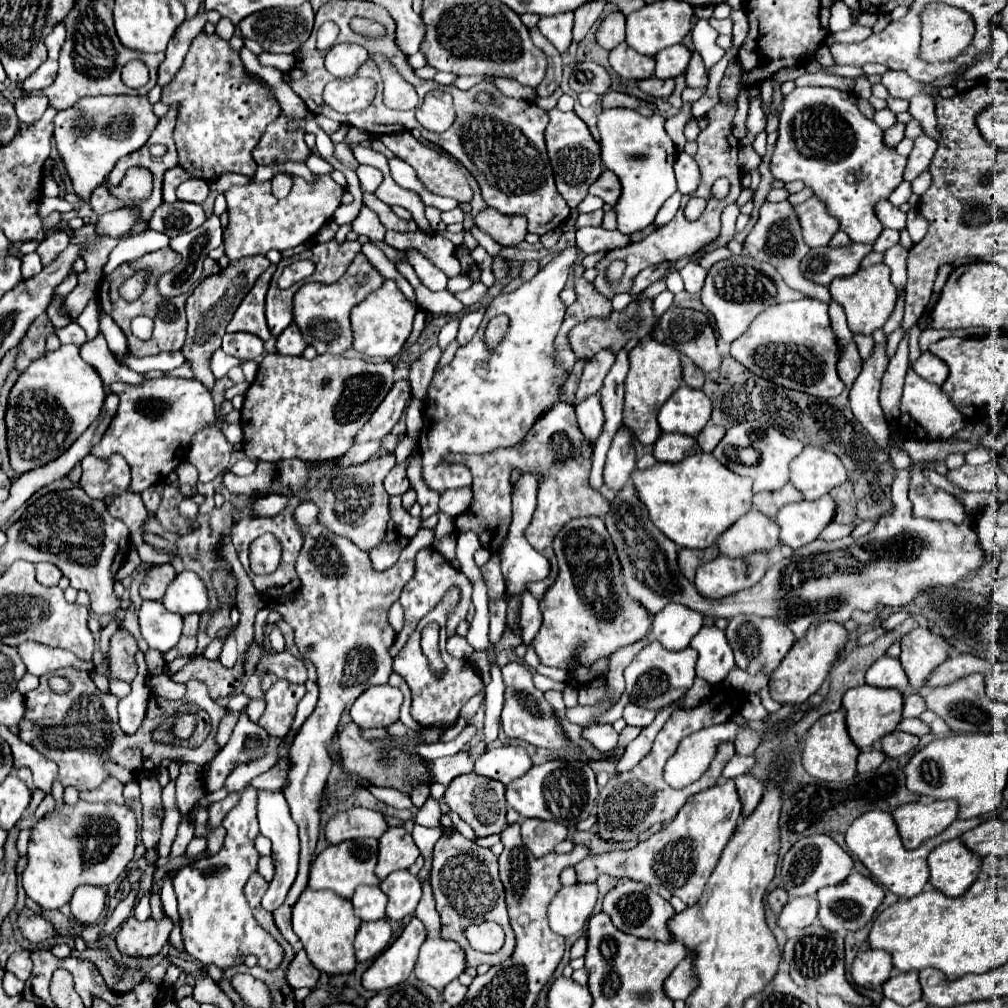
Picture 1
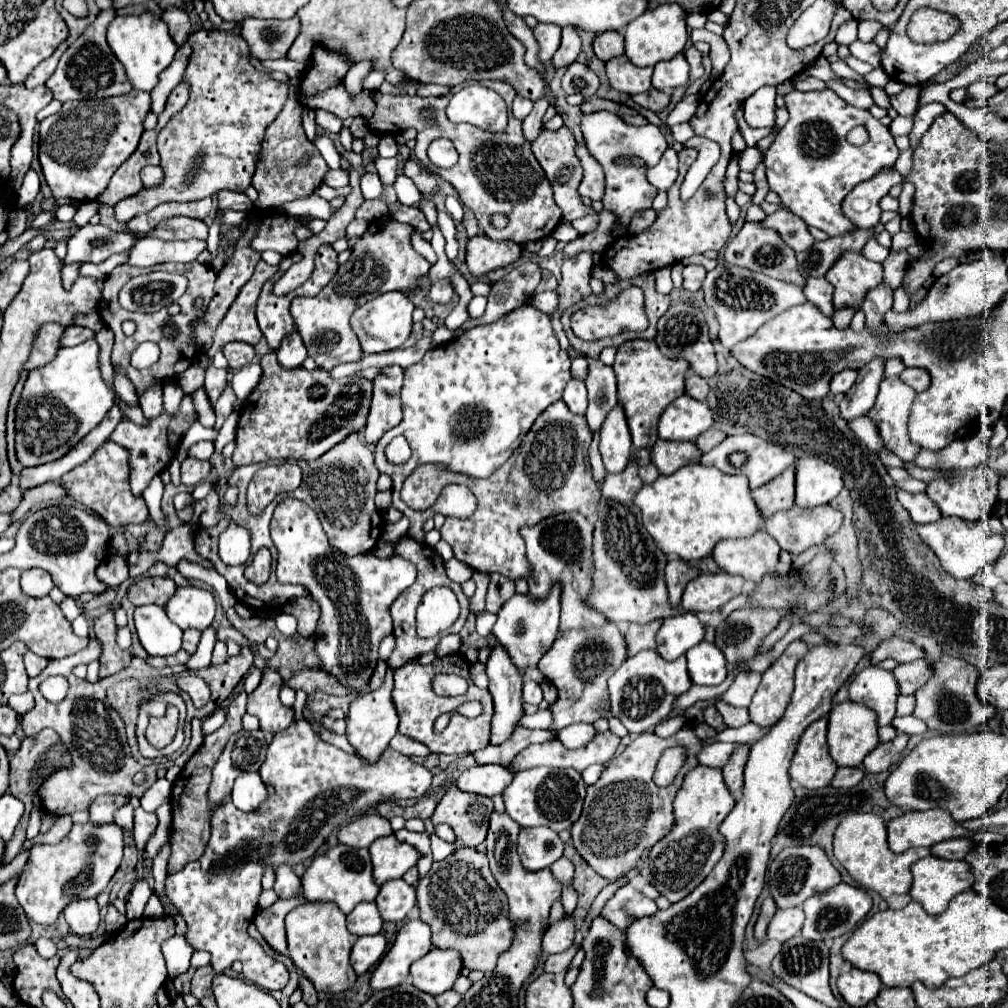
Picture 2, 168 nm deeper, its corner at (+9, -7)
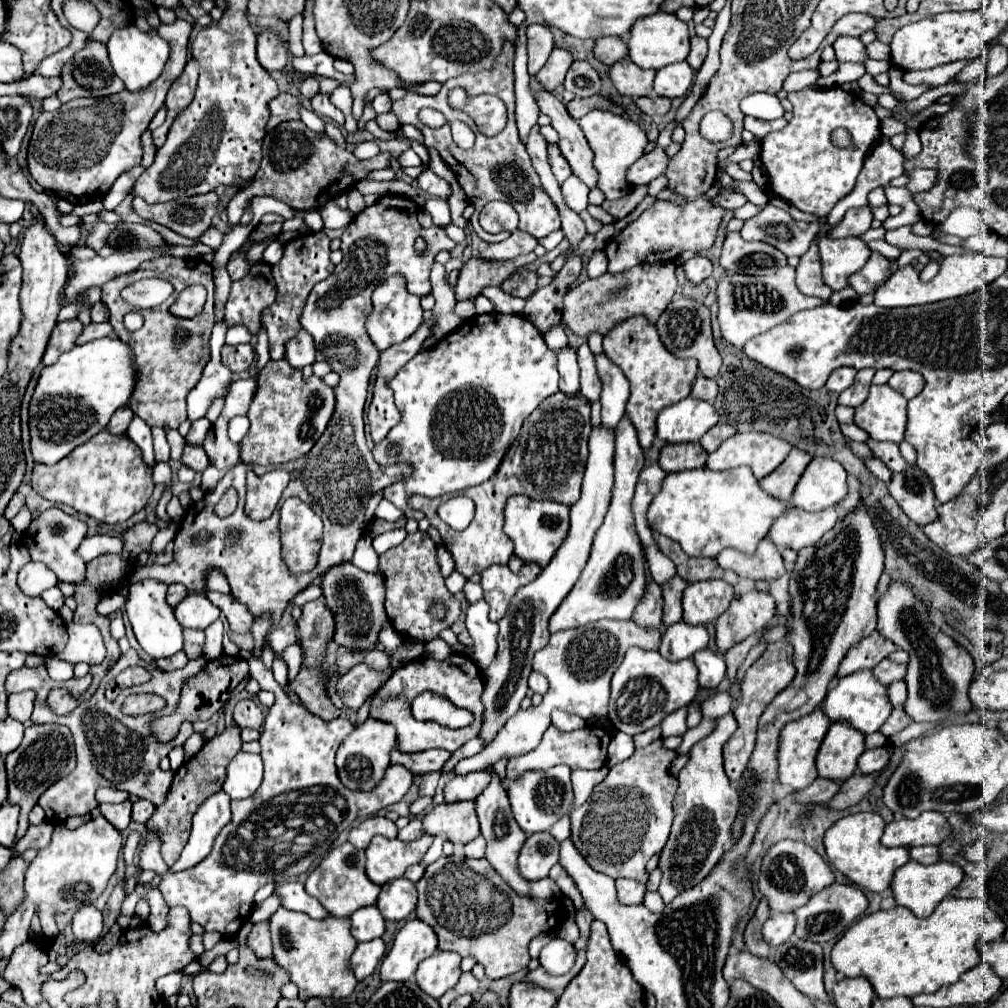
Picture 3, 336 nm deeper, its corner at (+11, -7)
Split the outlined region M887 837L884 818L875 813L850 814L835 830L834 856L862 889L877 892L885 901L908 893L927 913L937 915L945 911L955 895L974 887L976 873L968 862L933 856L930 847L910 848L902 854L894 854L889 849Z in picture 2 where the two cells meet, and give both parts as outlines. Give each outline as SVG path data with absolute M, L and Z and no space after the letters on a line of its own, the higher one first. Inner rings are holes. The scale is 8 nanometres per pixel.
M854 813L843 819L833 837L834 856L849 872L857 886L877 892L885 901L907 895L911 890L912 864L920 858L932 855L930 847L910 848L902 854L894 854L887 843L887 826L882 816L875 813Z
M933 855L920 858L917 862L913 863L911 872L913 880L908 894L913 900L920 902L923 909L926 909L926 912L932 915L942 914L955 895L974 887L976 881L974 868L968 862L964 860L944 860Z

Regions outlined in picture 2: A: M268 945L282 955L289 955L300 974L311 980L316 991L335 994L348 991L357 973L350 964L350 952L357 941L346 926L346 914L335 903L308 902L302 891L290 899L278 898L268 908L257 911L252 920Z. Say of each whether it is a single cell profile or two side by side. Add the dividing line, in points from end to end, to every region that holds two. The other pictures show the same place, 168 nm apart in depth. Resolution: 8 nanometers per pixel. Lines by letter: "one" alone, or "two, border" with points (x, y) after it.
A: two, border (306, 901), (293, 908), (284, 918), (288, 954)

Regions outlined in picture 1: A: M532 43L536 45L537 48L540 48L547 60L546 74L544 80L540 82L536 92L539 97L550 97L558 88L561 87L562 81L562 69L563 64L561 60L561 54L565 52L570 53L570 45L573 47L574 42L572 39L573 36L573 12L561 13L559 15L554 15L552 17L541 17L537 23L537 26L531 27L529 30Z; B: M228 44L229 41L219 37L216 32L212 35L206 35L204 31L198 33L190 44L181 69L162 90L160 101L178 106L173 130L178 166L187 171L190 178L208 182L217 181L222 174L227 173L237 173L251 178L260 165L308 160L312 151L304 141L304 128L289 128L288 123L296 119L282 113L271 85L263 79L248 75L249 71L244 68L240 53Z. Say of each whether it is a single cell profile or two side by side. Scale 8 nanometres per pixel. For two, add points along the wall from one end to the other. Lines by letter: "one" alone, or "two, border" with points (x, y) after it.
A: two, border (537, 25), (538, 30), (560, 54)
B: two, border (282, 114), (266, 126), (258, 144), (251, 152), (251, 157), (259, 165)

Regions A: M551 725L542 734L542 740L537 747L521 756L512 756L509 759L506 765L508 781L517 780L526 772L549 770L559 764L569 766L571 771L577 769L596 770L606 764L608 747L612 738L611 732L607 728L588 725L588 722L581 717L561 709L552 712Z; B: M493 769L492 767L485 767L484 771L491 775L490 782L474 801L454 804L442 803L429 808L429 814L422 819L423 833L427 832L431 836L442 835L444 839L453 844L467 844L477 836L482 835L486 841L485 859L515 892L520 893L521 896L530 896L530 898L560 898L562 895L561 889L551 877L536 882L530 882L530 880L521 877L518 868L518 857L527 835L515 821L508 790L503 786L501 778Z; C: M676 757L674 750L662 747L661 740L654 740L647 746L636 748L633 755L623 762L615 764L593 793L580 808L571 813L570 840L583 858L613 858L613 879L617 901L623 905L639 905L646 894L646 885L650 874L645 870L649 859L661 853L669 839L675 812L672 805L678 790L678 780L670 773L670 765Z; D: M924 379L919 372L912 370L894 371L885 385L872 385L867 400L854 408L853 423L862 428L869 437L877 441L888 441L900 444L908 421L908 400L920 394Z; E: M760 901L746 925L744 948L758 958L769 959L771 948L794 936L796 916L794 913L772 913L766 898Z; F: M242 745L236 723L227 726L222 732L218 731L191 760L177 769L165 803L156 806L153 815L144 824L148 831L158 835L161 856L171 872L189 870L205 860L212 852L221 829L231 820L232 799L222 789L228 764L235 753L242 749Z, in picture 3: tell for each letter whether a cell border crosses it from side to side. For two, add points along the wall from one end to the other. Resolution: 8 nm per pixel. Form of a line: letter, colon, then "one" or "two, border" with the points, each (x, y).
A: two, border (588, 725), (571, 731), (563, 731), (552, 726)
B: two, border (474, 801), (474, 811), (481, 834)
C: two, border (614, 879), (617, 877), (631, 877), (646, 884)
D: two, border (886, 384), (898, 391), (907, 400)
E: two, border (771, 912), (761, 927), (762, 938), (771, 947)
F: two, border (222, 791), (214, 792), (197, 808), (191, 820), (188, 839), (170, 867)

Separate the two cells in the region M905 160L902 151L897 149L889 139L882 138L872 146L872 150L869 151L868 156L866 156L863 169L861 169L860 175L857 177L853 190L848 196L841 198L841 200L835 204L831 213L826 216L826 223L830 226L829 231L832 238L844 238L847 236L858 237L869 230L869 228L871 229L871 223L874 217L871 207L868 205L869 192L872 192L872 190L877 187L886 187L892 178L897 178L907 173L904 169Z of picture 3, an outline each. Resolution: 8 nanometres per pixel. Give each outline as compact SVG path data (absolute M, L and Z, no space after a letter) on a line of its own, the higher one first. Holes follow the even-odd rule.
M882 138L872 146L864 161L863 169L857 177L853 190L835 204L831 213L826 216L830 228L839 225L845 213L852 208L868 205L868 195L877 187L886 187L892 178L907 173L904 169L902 151L897 149L889 139Z
M870 205L852 208L844 216L843 221L839 225L829 229L832 238L858 237L869 228L871 229L871 223L874 220Z

